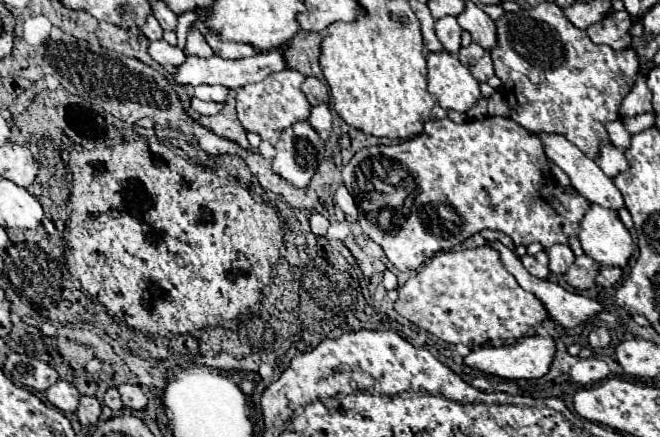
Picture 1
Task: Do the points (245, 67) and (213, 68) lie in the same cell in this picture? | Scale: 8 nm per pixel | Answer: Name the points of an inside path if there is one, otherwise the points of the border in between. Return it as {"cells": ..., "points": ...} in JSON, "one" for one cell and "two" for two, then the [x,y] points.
{"cells":"one","points":[[229,68]]}

